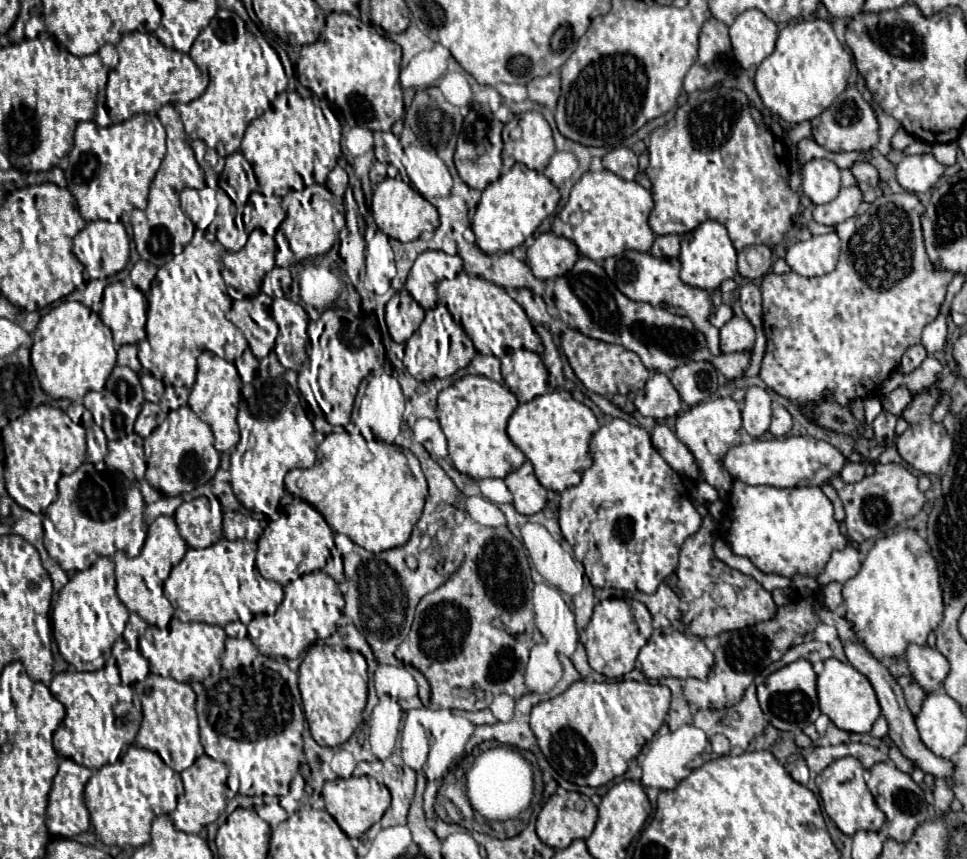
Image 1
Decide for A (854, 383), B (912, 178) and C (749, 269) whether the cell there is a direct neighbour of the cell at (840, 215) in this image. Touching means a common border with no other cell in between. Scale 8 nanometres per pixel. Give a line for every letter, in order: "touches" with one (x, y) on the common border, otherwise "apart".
A: touches (845, 220)
B: apart
C: apart

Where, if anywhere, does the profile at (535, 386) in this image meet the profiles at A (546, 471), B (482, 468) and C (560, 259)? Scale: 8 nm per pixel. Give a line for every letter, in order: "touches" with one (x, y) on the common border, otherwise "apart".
A: touches (534, 398)
B: touches (512, 392)
C: apart

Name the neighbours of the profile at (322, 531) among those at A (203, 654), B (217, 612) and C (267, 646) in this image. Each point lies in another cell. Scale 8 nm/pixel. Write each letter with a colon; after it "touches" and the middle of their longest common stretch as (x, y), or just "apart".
A: apart
B: touches (259, 570)
C: touches (302, 575)

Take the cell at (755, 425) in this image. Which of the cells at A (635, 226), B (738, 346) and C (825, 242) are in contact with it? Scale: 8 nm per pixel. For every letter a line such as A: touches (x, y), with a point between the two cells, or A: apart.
A: apart
B: apart
C: apart

